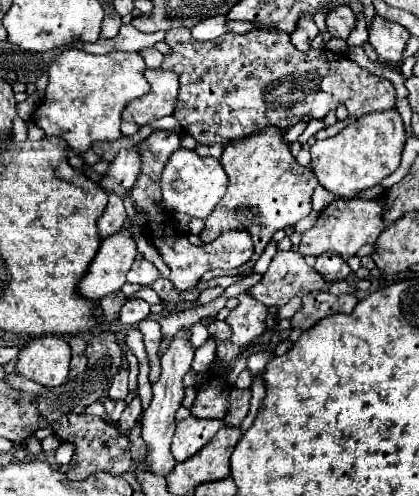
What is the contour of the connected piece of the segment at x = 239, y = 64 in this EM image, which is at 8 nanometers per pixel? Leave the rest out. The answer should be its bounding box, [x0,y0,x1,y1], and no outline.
[162,28,396,144]

